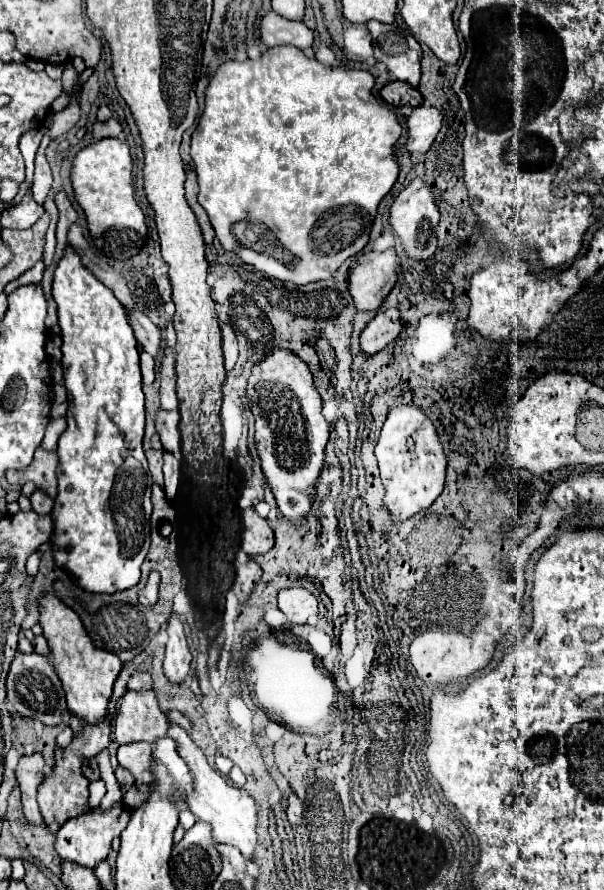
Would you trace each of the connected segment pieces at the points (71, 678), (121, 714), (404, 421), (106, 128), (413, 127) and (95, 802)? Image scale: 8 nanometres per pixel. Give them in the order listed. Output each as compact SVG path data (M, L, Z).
M40 596L38 598L38 610L44 638L48 640L50 652L52 652L52 664L62 680L62 688L66 692L68 710L74 712L84 722L98 722L106 716L108 700L112 696L112 684L118 678L122 670L122 662L118 656L100 650L90 640L90 634L86 632L80 616L68 608L60 598L56 596Z
M154 690L126 692L116 714L114 736L118 744L136 740L154 742L166 732L166 716L160 712Z
M416 406L394 408L382 426L376 452L380 478L386 490L384 506L392 522L400 524L432 506L432 502L440 496L444 488L446 456L432 420L420 408Z
M110 118L106 122L96 122L92 136L94 140L102 140L102 138L116 138L122 132L122 126L118 124L116 118Z
M422 104L414 108L408 116L408 140L404 144L406 150L410 154L424 154L432 146L440 126L442 114L434 106Z
M100 778L100 780L94 780L94 782L90 782L90 808L98 808L100 806L100 800L104 798L104 794L106 794L106 786L104 786L104 780Z

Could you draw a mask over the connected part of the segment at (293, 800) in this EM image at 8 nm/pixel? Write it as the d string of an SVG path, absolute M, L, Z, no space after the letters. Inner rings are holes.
M292 792L288 796L288 806L286 806L286 818L290 824L298 824L302 820L302 810L304 810L304 804L302 800Z

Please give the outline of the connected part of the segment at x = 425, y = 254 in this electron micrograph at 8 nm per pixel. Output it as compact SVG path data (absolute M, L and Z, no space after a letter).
M420 178L412 180L390 206L390 226L396 236L402 240L402 248L412 260L428 260L436 252L436 226L438 226L438 208L434 204L432 192L424 186Z

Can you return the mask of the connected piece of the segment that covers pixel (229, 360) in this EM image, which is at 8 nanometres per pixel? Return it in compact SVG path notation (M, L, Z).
M230 326L222 328L222 350L224 350L224 366L226 370L232 370L238 360L238 342Z

